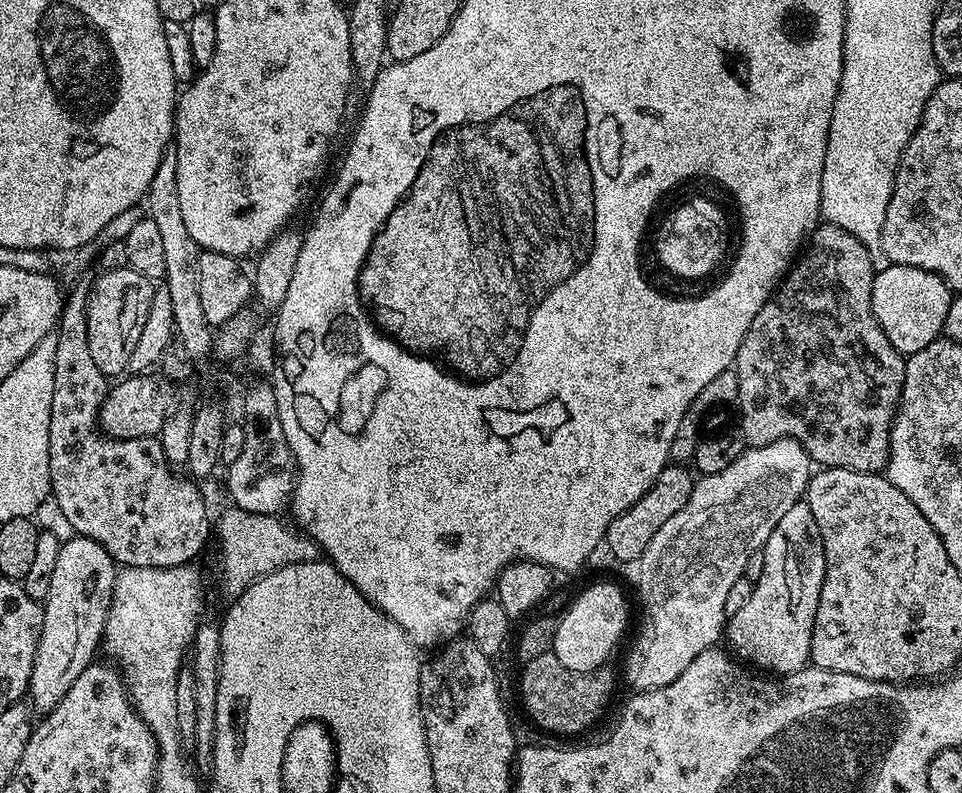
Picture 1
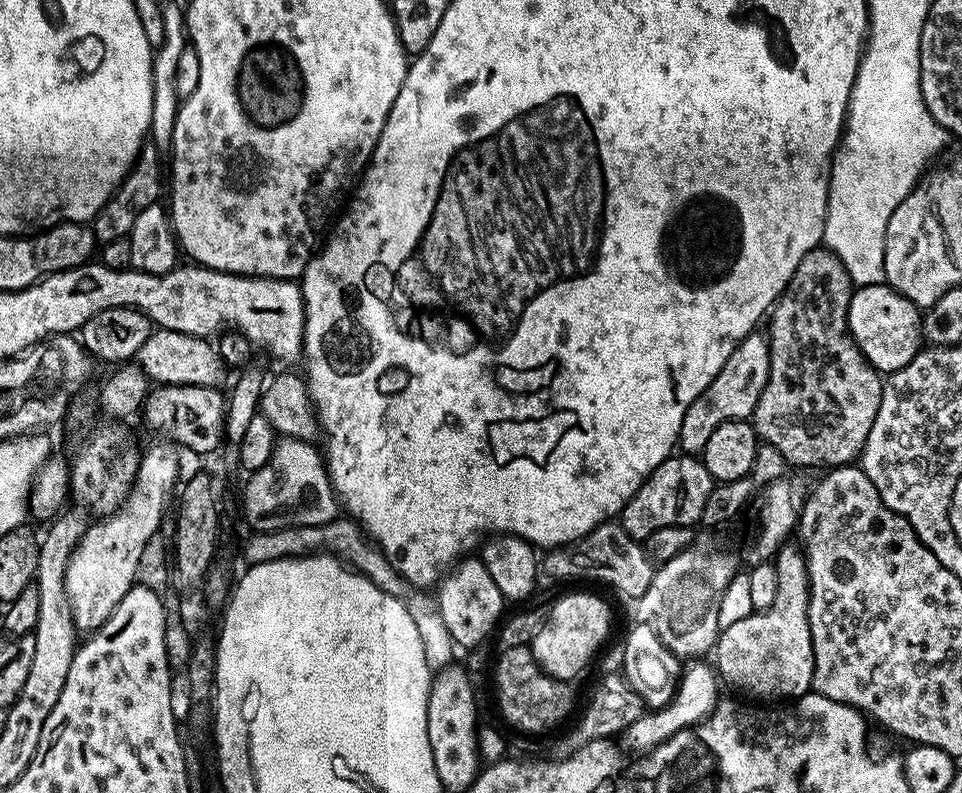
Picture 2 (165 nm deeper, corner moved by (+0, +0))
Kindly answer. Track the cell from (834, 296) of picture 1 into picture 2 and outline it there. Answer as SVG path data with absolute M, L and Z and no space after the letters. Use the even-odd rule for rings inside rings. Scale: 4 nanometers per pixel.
M821 246L810 250L810 254L806 254L806 258L802 258L802 262L798 262L798 270L794 270L794 278L790 278L786 290L780 295L780 299L772 305L770 315L767 317L766 325L768 324L768 329L766 329L766 335L768 349L770 350L770 374L766 386L758 398L758 406L752 412L750 423L755 428L757 437L763 443L774 446L774 449L782 454L782 458L787 460L789 465L824 464L823 466L839 466L852 464L864 448L866 438L870 434L870 426L874 424L874 414L878 412L882 390L884 389L884 380L881 373L872 368L868 359L861 354L860 347L855 344L852 335L848 332L848 307L853 291L854 285L850 274L847 273L846 266L842 264L839 257L831 249Z

